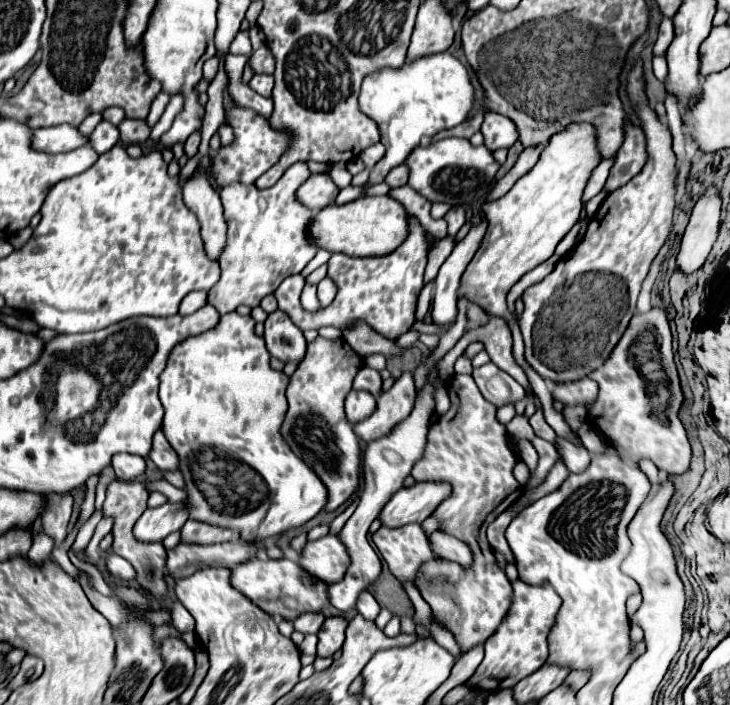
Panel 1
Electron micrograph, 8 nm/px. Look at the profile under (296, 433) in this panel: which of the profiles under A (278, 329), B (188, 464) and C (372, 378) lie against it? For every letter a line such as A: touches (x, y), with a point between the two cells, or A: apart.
A: touches (305, 354)
B: touches (293, 450)
C: touches (355, 376)

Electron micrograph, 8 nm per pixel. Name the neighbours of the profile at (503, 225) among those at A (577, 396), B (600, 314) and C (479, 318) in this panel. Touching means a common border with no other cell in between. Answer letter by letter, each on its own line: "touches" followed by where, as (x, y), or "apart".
A: touches (549, 391)
B: touches (525, 356)
C: touches (480, 307)

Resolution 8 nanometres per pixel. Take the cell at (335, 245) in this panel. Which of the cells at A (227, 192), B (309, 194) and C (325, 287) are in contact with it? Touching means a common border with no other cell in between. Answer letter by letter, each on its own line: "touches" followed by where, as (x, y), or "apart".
A: touches (308, 231)
B: touches (323, 207)
C: apart

